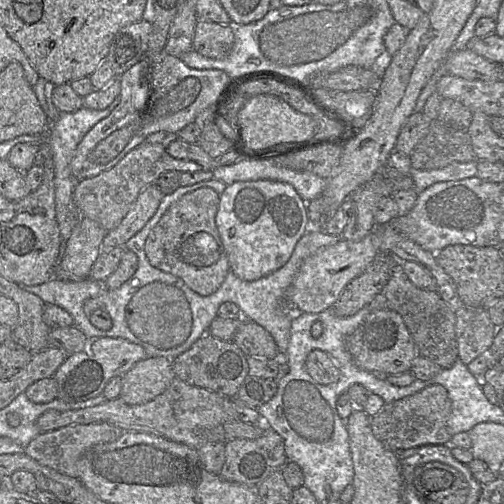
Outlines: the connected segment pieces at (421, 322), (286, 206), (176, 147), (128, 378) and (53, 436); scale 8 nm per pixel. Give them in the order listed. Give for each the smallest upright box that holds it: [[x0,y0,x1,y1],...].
[[368,265,458,369],[215,180,310,281],[73,139,219,232],[119,357,174,405],[24,423,123,478]]

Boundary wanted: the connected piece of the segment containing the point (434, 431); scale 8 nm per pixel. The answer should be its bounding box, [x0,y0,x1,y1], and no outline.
[370,385,451,451]

